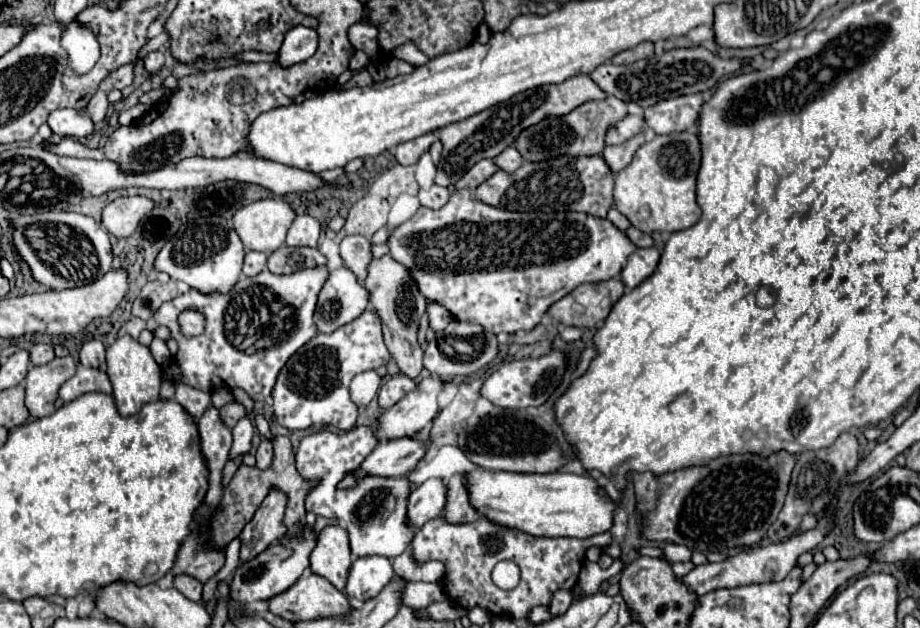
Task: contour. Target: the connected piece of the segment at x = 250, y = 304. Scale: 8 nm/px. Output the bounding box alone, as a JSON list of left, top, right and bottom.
[154,268,328,402]

